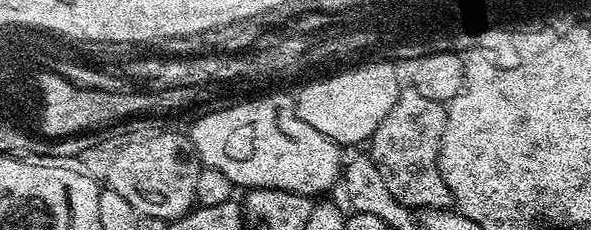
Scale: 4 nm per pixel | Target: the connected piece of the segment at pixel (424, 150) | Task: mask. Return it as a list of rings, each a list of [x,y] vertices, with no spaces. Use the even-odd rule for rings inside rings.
[[[406,88],[399,93],[396,104],[392,104],[392,112],[384,116],[373,138],[369,139],[368,154],[374,160],[376,168],[380,170],[385,186],[402,206],[417,208],[419,211],[444,210],[454,206],[454,197],[450,194],[448,184],[444,184],[438,167],[445,127],[446,106],[436,100],[428,100],[428,96],[420,96],[420,92],[416,92],[413,88]]]

